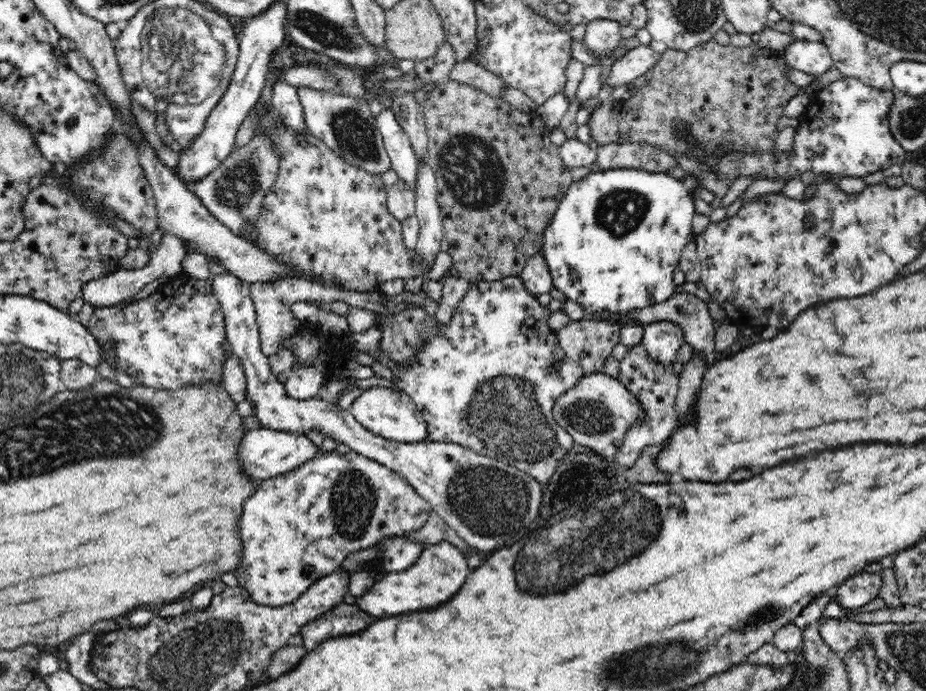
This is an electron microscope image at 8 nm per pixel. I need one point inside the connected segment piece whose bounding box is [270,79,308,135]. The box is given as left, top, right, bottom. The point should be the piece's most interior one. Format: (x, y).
(285, 100)

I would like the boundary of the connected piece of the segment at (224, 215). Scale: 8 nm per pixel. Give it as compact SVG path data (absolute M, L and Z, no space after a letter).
M258 132L254 134L252 140L243 147L235 147L230 156L223 160L208 176L201 178L199 181L190 181L185 184L185 187L194 193L203 204L208 212L215 216L224 226L227 226L236 236L243 239L248 238L248 226L259 218L263 198L271 189L271 186L276 180L276 175L279 171L279 156L275 144L271 142L271 136L268 132Z

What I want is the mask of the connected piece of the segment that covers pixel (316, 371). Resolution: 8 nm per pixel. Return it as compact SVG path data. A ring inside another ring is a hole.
M295 364L288 371L288 378L285 382L285 389L294 400L309 400L317 398L320 385L325 378L324 369L306 364Z

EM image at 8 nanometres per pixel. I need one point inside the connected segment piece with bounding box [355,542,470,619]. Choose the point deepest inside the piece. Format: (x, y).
(440, 570)

